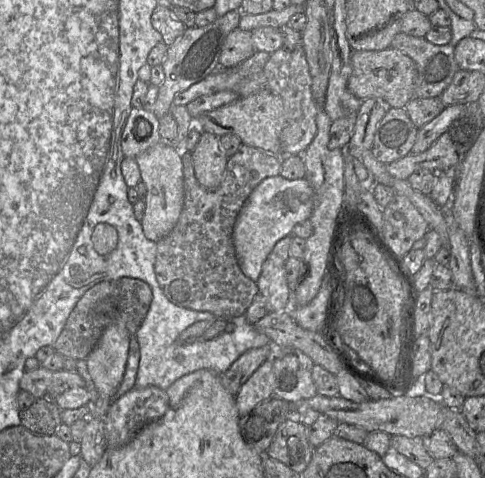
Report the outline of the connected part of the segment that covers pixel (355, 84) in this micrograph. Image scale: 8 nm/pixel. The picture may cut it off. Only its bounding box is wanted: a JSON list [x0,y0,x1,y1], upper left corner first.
[348,47,416,108]

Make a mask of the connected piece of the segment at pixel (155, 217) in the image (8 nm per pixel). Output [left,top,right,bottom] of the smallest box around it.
[137,142,184,243]

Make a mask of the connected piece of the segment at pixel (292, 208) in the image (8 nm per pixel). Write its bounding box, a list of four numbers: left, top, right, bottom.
[233,175,314,282]

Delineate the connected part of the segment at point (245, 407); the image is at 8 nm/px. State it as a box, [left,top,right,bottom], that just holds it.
[235,357,274,418]

